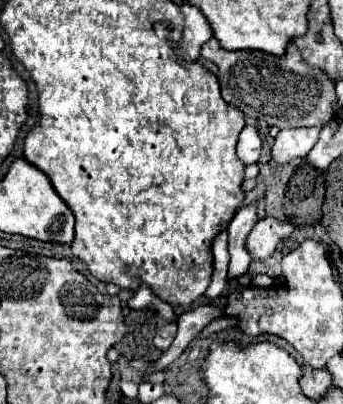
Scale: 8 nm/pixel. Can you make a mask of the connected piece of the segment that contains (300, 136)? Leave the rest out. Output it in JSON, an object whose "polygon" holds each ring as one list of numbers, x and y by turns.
{"polygon":[[321,126,315,128,285,128,277,134,275,144,271,148,273,160,277,166,293,160,293,158,305,158,313,144,317,142,317,136,321,132]]}

